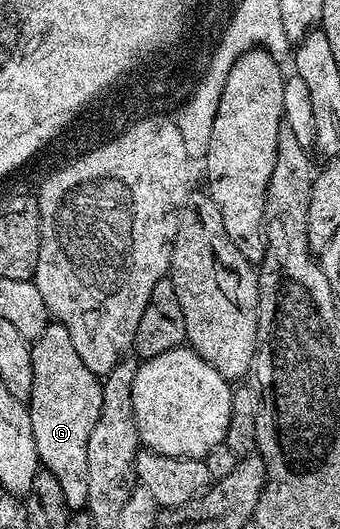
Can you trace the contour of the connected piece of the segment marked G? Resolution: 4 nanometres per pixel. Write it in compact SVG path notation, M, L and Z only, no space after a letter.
M57 321L46 324L44 333L40 333L40 337L33 340L30 352L32 353L32 393L28 400L28 406L30 408L30 420L32 421L32 437L36 441L39 464L45 470L50 471L52 477L56 477L60 489L64 492L64 501L68 503L71 509L85 508L88 501L88 437L92 437L92 428L96 425L96 417L100 417L100 401L102 400L102 385L99 376L94 375L92 369L88 369L88 365L84 365L84 361L80 361L80 353L76 353L76 349L72 345L72 337L68 337L68 329L64 329L64 325Z

